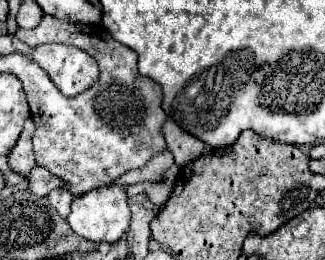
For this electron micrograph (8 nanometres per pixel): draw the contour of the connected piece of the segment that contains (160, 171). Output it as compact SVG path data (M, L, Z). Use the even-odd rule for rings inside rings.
M171 152L153 156L147 166L143 166L143 168L139 168L139 170L127 172L125 176L117 178L115 182L111 182L111 186L129 186L129 184L139 184L139 182L151 182L151 184L163 182L165 172L167 172L173 164L175 164L175 162L173 162Z

